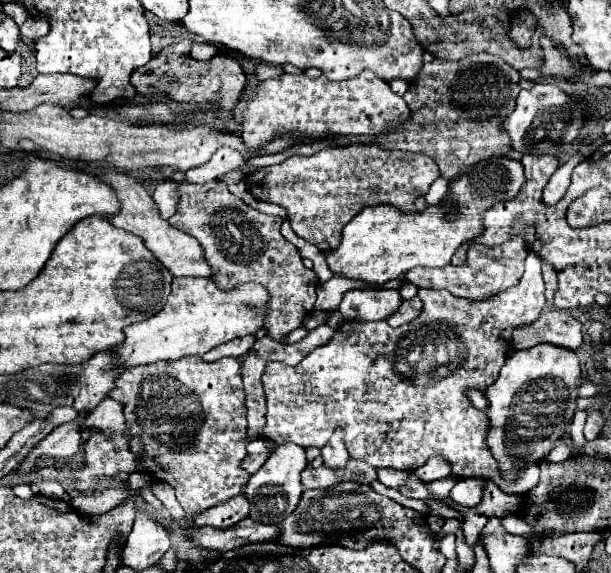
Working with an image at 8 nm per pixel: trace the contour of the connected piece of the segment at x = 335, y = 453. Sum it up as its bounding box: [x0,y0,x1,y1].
[322,428,350,468]

